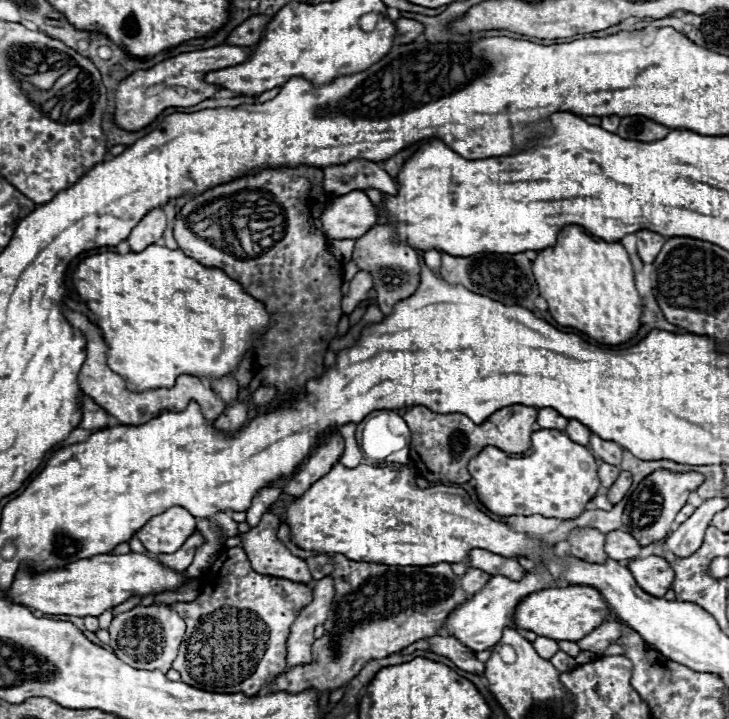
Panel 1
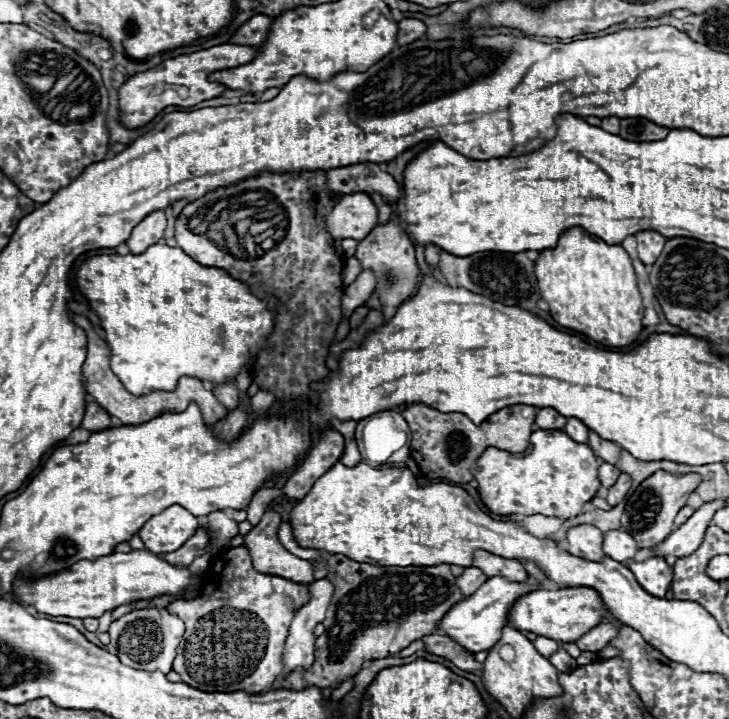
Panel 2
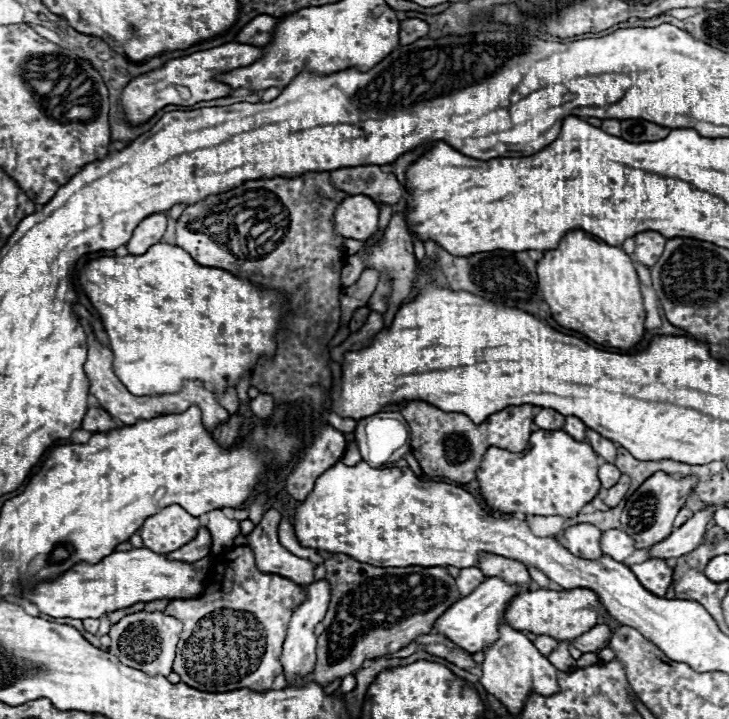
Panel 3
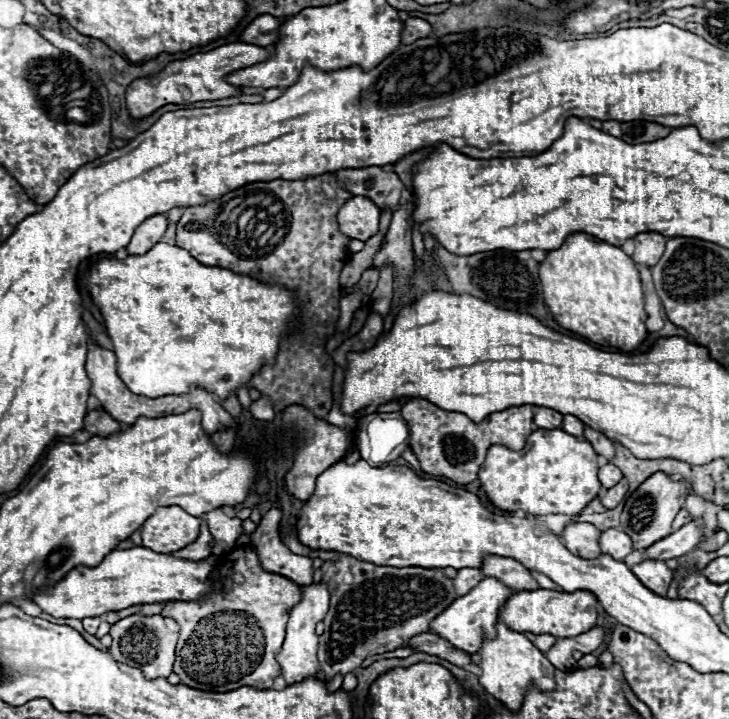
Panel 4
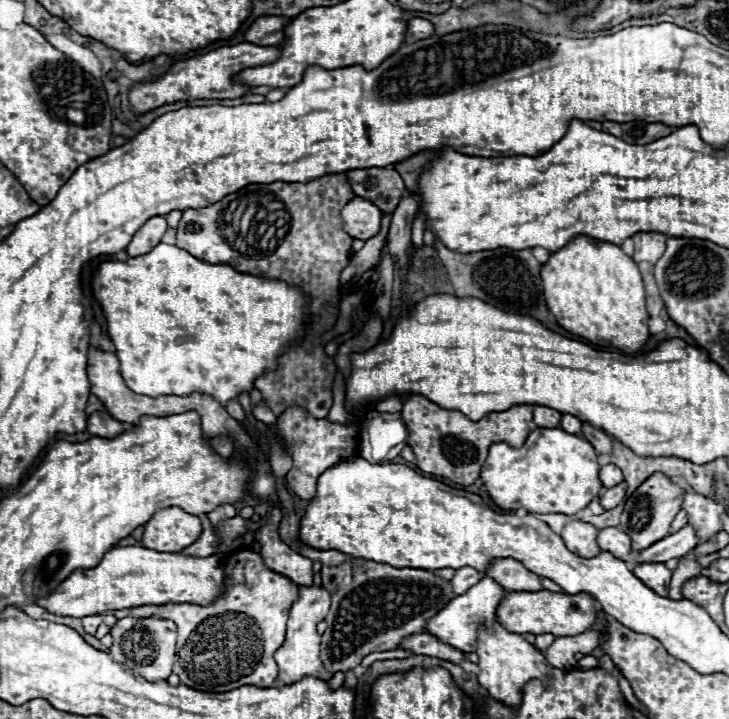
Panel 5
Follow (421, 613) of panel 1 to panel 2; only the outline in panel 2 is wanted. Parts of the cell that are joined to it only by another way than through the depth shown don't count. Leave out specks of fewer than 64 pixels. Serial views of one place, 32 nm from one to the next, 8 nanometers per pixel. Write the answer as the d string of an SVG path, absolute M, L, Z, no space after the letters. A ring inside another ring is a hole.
M332 554L328 566L334 596L324 620L326 632L314 644L314 664L306 670L286 674L282 678L282 690L304 690L306 686L318 686L320 690L336 688L356 676L364 662L398 654L414 640L434 634L448 610L466 598L448 564L374 566Z

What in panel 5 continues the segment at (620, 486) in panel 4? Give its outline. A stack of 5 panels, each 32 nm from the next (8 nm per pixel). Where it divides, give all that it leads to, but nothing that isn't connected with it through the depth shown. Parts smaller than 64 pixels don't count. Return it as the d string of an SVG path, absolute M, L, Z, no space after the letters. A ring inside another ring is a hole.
M620 482L618 486L614 486L614 488L608 488L606 490L606 494L600 498L600 504L606 508L606 510L612 510L612 508L616 508L622 500L624 500L624 494L626 494L626 482Z

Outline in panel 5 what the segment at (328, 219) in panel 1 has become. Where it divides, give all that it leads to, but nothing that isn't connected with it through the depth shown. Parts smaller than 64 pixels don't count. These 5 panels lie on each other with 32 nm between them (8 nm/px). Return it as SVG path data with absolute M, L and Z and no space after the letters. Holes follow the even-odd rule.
M360 196L352 198L342 208L342 228L346 230L346 234L358 240L368 240L376 236L380 230L380 218L382 212L378 210L378 206Z

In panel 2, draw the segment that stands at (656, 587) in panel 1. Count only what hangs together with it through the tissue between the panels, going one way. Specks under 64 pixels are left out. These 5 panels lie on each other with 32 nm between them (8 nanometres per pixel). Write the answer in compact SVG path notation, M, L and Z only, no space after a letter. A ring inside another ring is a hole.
M650 556L642 562L632 562L628 568L636 576L638 584L654 596L662 598L672 584L672 568L660 556Z

